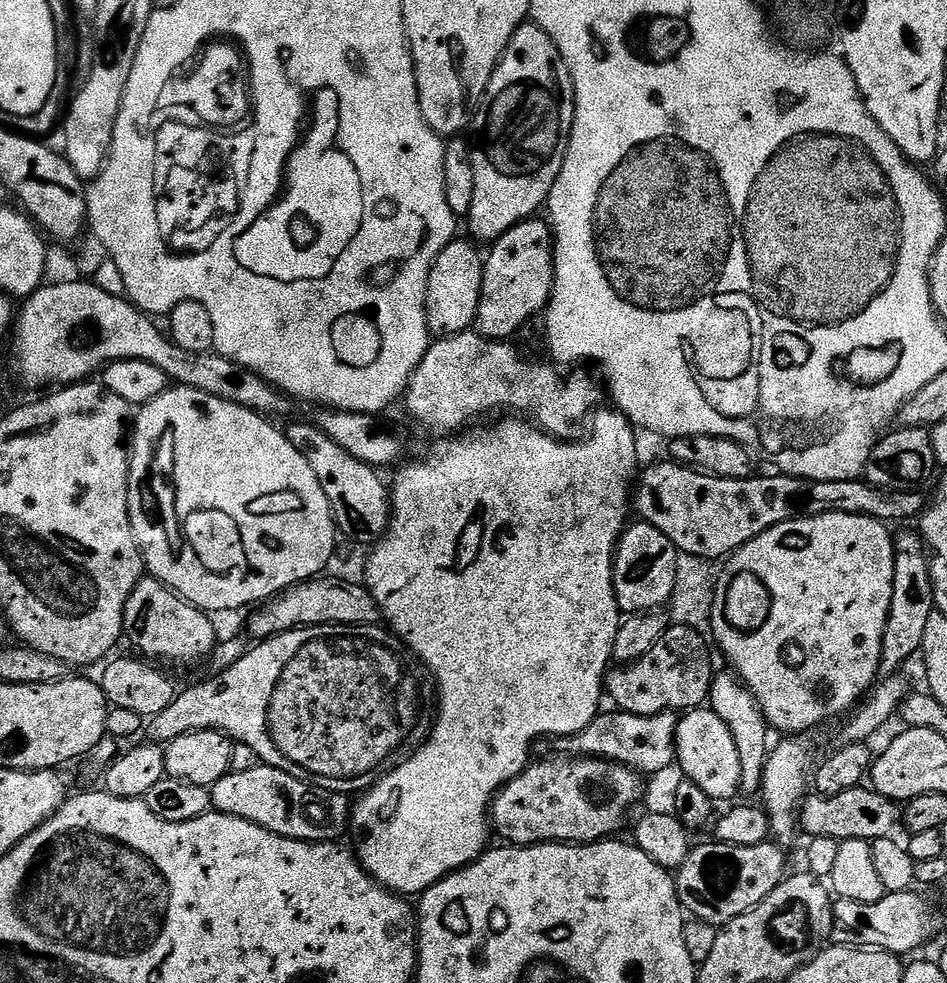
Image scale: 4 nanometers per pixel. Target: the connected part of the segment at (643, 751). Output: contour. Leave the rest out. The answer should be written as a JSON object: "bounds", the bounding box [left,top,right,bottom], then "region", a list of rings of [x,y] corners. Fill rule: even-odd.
{"bounds":[555,710,678,774],"region":[[[619,710],[601,711],[592,719],[592,724],[586,726],[577,736],[560,738],[555,741],[557,753],[571,754],[576,758],[595,758],[598,760],[613,760],[615,764],[625,764],[628,768],[641,774],[647,772],[664,772],[676,764],[676,725],[678,716],[675,712],[663,712],[657,716],[639,716]]]}

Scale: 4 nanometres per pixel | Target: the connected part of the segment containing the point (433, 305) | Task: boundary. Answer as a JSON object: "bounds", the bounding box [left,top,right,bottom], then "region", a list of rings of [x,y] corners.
{"bounds":[426,239,485,337],"region":[[[471,239],[452,240],[434,262],[426,286],[426,322],[433,337],[457,336],[476,323],[478,302],[482,298],[485,257]]]}

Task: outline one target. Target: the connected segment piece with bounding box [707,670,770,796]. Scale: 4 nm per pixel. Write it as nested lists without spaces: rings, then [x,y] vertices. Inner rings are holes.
[[[717,671],[713,675],[707,707],[711,708],[714,714],[718,714],[718,718],[722,718],[722,722],[726,722],[726,730],[730,730],[730,734],[734,734],[734,742],[738,746],[738,754],[742,758],[740,792],[748,796],[752,796],[756,792],[757,795],[764,786],[764,771],[770,751],[770,743],[768,744],[770,725],[752,691],[745,686],[735,671],[727,671]]]

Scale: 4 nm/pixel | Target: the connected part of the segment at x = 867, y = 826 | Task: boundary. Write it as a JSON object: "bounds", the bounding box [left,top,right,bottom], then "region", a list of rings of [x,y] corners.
{"bounds":[798,786,902,840],"region":[[[861,786],[854,790],[846,790],[846,794],[833,796],[809,795],[801,804],[798,813],[798,824],[808,831],[809,837],[821,836],[835,840],[880,840],[884,836],[892,836],[897,824],[901,823],[902,812],[897,801],[888,800],[871,787]]]}

